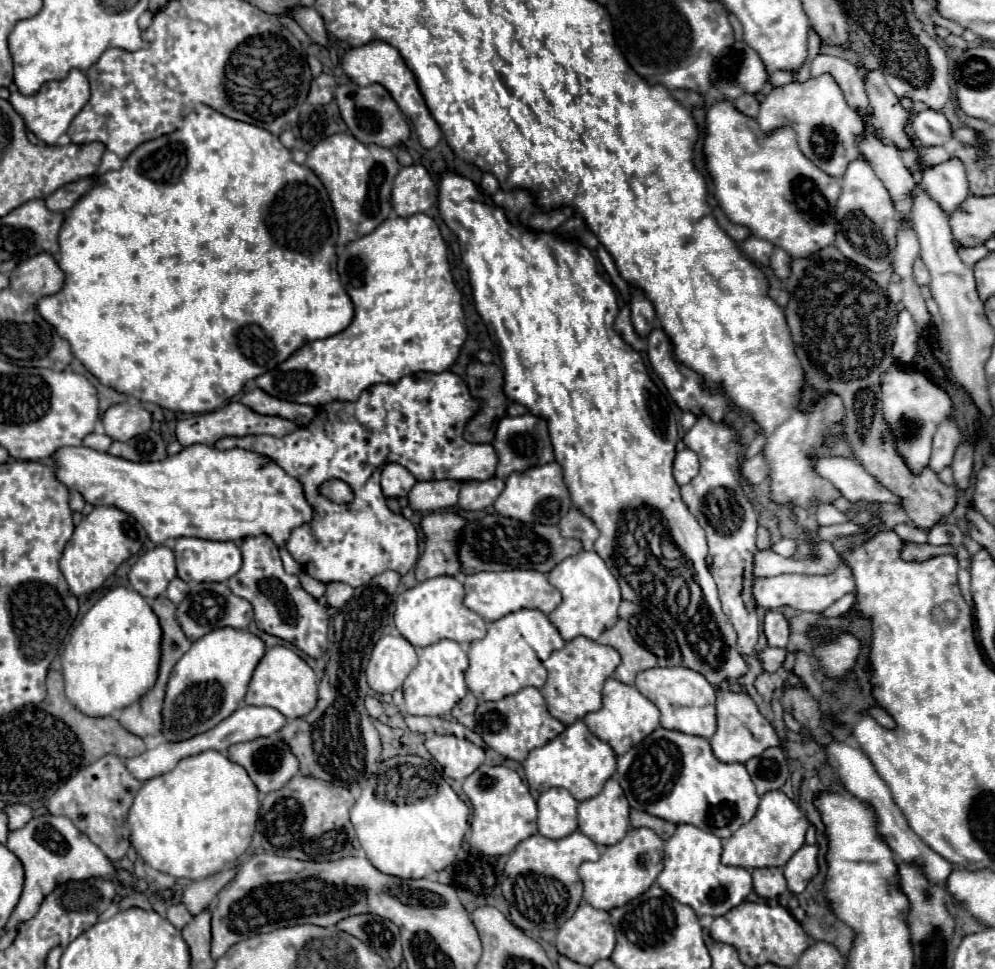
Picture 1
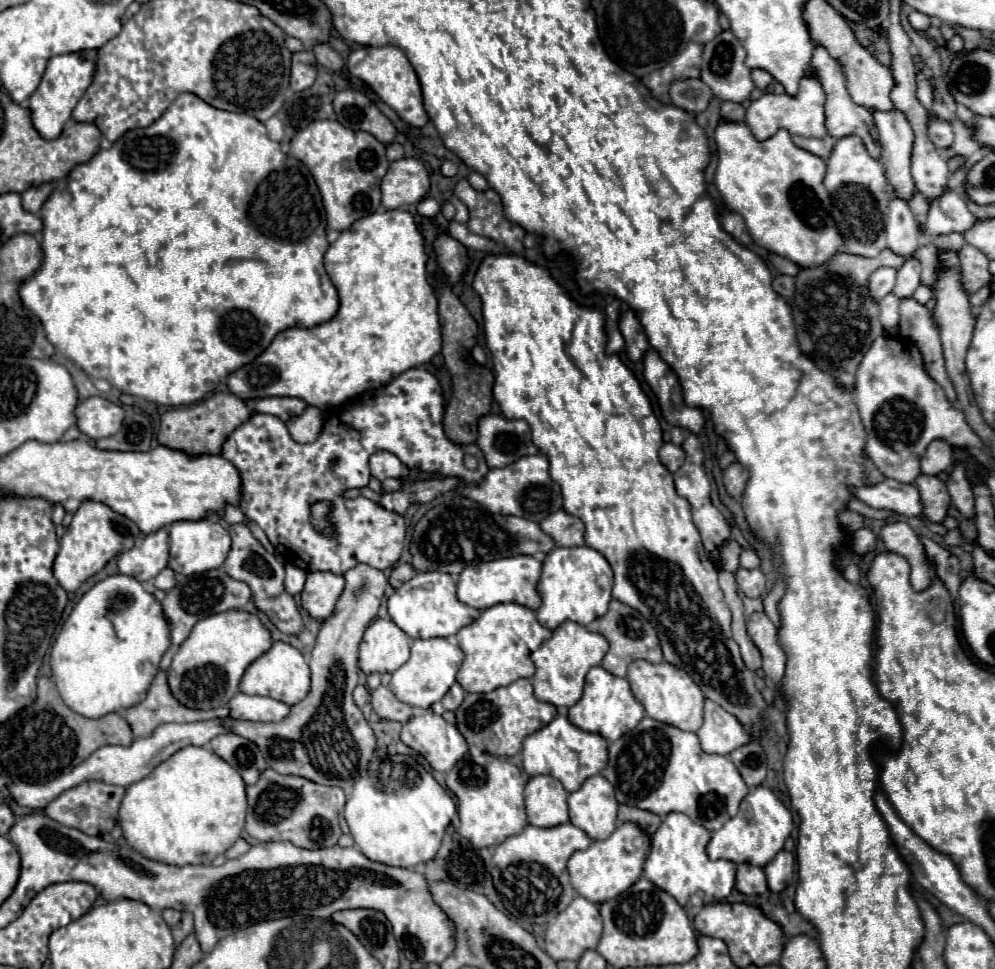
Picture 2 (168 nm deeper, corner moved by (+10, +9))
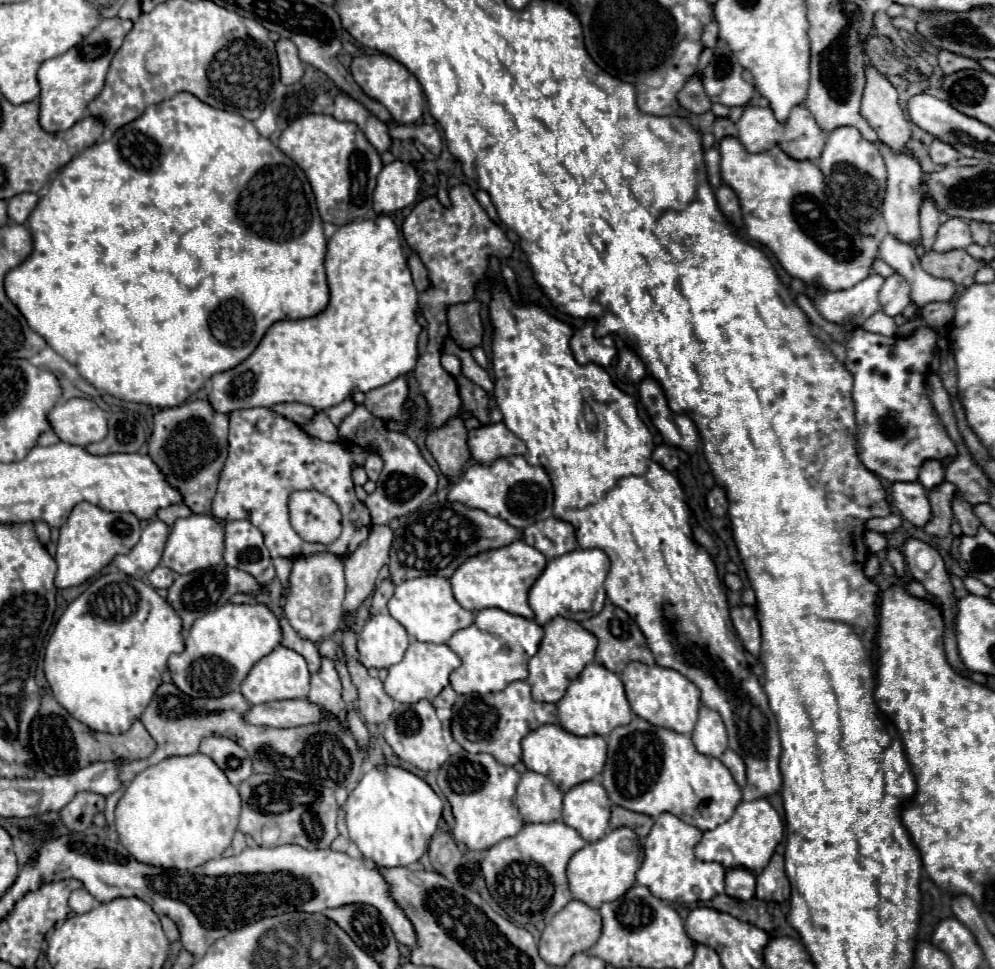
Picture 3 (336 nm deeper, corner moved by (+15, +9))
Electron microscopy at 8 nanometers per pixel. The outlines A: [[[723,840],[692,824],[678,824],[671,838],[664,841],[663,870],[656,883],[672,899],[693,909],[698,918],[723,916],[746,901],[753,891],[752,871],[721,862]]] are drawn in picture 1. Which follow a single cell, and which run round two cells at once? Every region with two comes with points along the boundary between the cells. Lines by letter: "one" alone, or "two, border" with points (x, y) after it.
A: one

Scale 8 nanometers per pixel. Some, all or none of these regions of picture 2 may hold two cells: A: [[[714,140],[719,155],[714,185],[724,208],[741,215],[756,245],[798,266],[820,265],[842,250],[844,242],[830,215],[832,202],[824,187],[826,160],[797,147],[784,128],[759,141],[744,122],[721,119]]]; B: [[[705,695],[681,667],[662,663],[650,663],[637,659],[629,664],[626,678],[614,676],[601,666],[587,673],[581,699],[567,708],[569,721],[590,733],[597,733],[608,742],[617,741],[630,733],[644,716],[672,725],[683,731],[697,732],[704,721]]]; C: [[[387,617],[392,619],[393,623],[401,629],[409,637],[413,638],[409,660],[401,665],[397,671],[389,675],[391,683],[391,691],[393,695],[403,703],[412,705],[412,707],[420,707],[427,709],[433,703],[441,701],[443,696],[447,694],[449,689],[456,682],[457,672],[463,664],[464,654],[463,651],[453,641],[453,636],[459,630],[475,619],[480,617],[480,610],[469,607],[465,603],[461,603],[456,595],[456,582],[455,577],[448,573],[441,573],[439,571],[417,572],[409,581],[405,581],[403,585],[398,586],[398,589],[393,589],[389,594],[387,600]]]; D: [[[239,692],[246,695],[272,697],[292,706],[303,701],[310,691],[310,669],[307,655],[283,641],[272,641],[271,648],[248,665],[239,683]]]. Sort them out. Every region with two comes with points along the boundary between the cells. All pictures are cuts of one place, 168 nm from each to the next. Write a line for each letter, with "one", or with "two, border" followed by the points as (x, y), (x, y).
A: one
B: two, border (626, 677), (634, 698), (642, 706), (646, 715)
C: two, border (450, 638), (432, 636), (428, 638), (415, 638), (413, 640)
D: one

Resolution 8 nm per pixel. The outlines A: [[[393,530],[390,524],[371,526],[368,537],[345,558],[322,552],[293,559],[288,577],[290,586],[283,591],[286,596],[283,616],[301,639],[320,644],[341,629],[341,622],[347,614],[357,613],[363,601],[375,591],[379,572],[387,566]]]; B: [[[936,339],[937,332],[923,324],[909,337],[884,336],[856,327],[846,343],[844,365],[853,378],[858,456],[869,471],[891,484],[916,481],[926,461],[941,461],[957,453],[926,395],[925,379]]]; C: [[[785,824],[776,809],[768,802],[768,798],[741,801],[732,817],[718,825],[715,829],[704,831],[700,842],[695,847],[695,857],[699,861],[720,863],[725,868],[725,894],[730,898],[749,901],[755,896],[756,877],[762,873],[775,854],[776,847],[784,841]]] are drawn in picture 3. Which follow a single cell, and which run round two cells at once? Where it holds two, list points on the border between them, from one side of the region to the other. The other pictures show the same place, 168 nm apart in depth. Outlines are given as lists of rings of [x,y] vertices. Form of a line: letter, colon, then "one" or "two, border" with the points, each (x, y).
A: two, border (345, 558), (343, 563), (344, 597), (342, 601), (342, 610), (345, 615)
B: one
C: two, border (725, 870), (727, 868), (745, 868), (755, 878)

